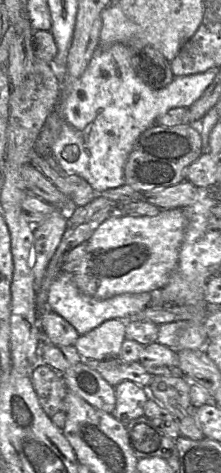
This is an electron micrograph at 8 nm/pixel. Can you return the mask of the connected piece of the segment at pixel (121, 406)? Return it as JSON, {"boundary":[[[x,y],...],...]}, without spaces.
{"boundary":[[[123,381],[115,386],[116,405],[113,415],[123,423],[139,418],[145,413],[145,404],[151,397],[146,387],[132,381]]]}

